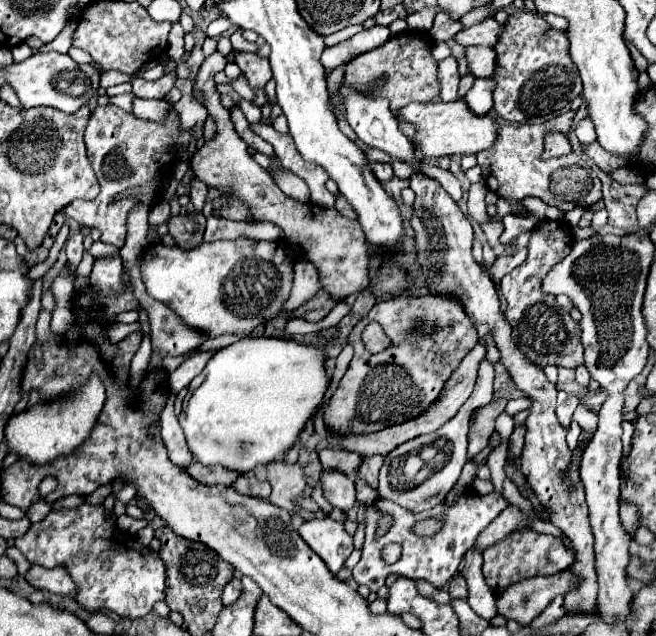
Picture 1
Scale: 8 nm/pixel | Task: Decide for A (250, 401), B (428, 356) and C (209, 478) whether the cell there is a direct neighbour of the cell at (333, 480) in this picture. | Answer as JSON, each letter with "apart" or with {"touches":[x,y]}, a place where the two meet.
{"A":"apart","B":"apart","C":"apart"}

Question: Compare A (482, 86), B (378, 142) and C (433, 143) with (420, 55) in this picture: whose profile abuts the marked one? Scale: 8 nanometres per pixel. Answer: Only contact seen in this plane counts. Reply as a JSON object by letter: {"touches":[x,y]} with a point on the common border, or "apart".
{"A":"apart","B":{"touches":[371,97]},"C":{"touches":[414,101]}}

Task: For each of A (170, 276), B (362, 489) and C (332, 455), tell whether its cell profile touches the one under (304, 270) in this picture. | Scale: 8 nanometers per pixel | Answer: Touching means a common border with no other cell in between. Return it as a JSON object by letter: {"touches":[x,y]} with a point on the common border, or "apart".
{"A":{"touches":[291,286]},"B":"apart","C":"apart"}

